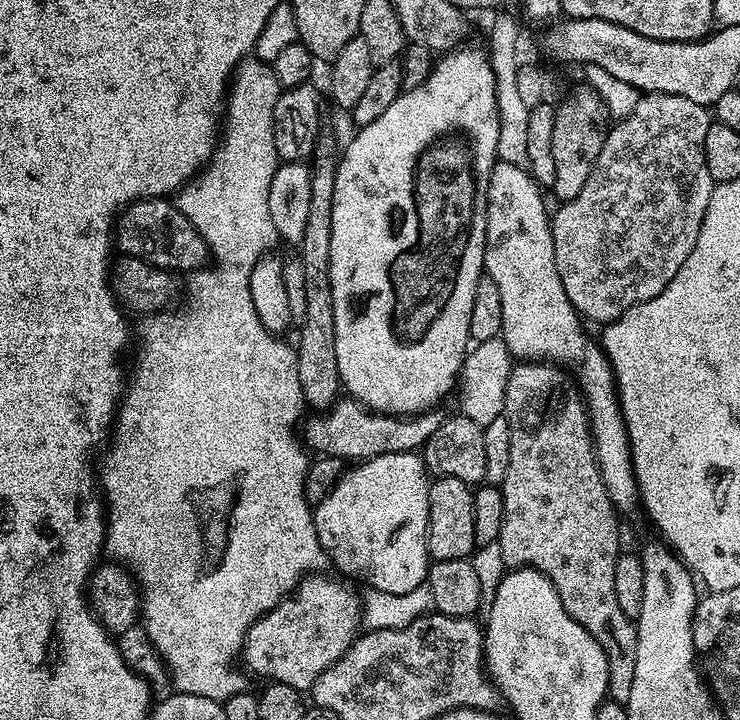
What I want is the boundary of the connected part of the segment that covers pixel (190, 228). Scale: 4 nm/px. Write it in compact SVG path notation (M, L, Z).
M168 198L135 200L117 215L114 225L114 244L125 256L153 264L156 268L191 274L209 263L210 253L202 234Z

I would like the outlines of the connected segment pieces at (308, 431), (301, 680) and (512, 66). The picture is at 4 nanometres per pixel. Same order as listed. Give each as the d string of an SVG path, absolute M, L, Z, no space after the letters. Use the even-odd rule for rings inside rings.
M351 398L337 399L331 408L321 411L319 414L312 414L302 428L302 440L313 453L321 456L336 456L345 462L359 462L378 458L382 454L398 454L399 452L416 452L423 449L424 443L438 430L438 426L446 419L445 413L440 410L420 412L417 416L384 416L381 412L370 412L364 405Z
M309 574L300 581L295 592L291 593L290 598L285 598L276 604L265 616L255 620L250 626L248 637L244 639L242 649L243 667L249 673L257 672L260 676L268 676L269 681L294 686L301 694L307 693L314 686L318 674L338 658L342 658L345 650L354 643L358 633L362 628L362 600L356 597L356 592L352 588L347 588L343 584L343 579L335 575L324 576L325 574Z
M496 10L491 13L492 25L488 28L488 36L492 39L492 45L487 45L488 61L494 70L494 82L496 83L496 105L498 106L498 150L496 151L499 163L509 164L527 169L526 137L528 130L528 108L520 99L517 89L518 66L522 62L522 56L516 49L516 39L520 36L520 24L512 20L508 12Z

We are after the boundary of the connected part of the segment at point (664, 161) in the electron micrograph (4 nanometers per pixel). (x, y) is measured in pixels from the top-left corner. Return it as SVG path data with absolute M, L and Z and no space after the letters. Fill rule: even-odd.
M650 92L641 95L640 101L634 106L629 116L617 119L609 127L608 136L604 139L602 150L598 158L592 163L590 178L586 178L586 186L576 198L570 198L559 205L560 209L553 211L550 216L552 226L552 237L554 238L554 262L558 266L558 278L562 282L562 290L566 290L566 298L570 298L572 305L576 307L577 313L585 321L593 320L597 326L603 326L612 320L617 320L630 306L638 306L638 302L646 302L666 286L682 270L682 262L690 258L690 250L694 250L694 242L698 242L698 230L702 230L702 222L706 214L706 206L710 206L714 182L710 178L710 170L706 170L706 158L704 157L704 143L706 142L706 130L714 122L709 109L698 102L690 102L690 98L678 94L662 94L661 92Z

